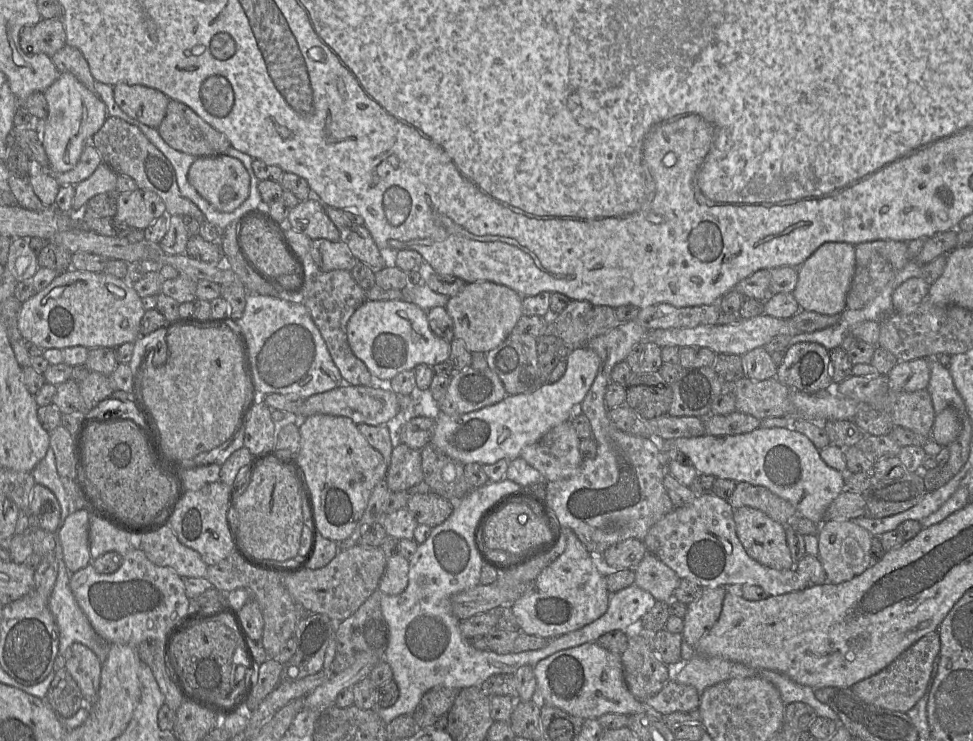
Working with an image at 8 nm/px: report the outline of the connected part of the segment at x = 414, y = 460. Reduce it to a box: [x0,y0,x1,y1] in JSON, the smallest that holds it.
[386,443,423,491]

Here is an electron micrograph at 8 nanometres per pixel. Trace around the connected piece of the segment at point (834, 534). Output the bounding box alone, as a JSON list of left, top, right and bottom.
[818,520,872,584]

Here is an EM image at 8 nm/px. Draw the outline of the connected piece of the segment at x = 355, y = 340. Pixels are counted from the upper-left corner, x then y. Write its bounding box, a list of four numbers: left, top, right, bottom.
[347,299,450,385]

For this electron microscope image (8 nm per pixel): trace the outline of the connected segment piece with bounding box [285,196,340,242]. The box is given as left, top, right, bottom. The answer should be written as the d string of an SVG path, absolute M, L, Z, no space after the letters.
M315 197L300 201L289 211L285 222L288 227L305 234L311 240L340 240L340 233L326 213L326 207Z

